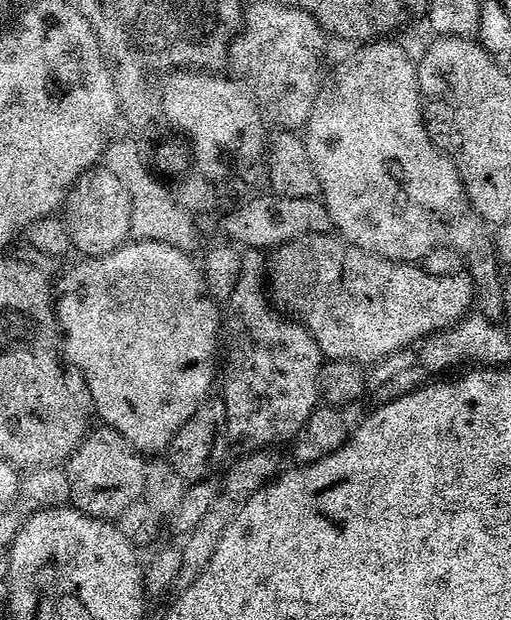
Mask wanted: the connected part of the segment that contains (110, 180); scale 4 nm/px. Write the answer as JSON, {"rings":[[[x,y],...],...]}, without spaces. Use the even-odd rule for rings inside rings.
{"rings":[[[91,169],[86,171],[74,182],[74,187],[66,197],[64,204],[64,218],[70,230],[70,242],[75,252],[79,251],[82,257],[101,257],[111,255],[127,246],[131,238],[130,226],[132,225],[132,201],[128,189],[120,185],[120,177],[116,177],[105,169]]]}

